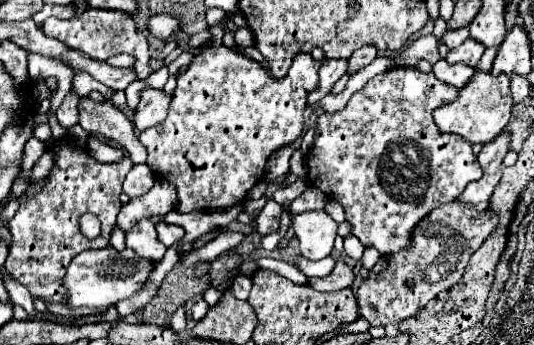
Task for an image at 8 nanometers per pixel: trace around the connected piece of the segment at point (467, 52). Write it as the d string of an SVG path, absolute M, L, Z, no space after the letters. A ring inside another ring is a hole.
M468 37L460 47L448 51L446 61L448 63L470 63L470 67L476 67L476 63L480 61L482 53L484 53L482 43L478 43L476 39Z

